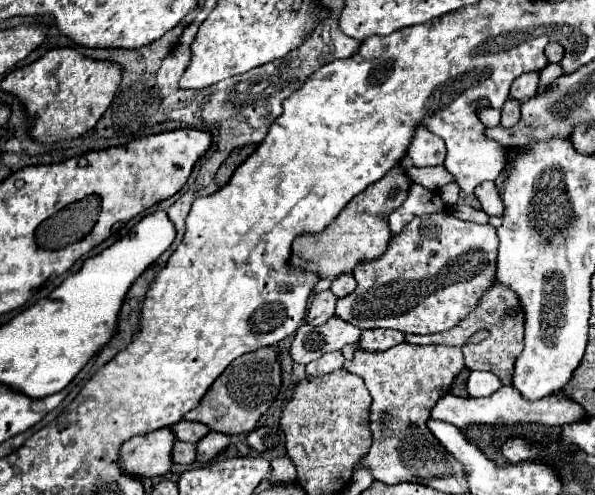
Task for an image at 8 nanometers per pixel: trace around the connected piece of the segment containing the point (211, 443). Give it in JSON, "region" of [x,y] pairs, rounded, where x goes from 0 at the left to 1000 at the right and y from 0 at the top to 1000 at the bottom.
{"region":[[[350,875],[339,891],[333,891],[333,935],[350,935],[356,931],[363,919],[376,915],[383,907],[383,899],[390,895],[387,879],[373,879],[373,875]]]}

